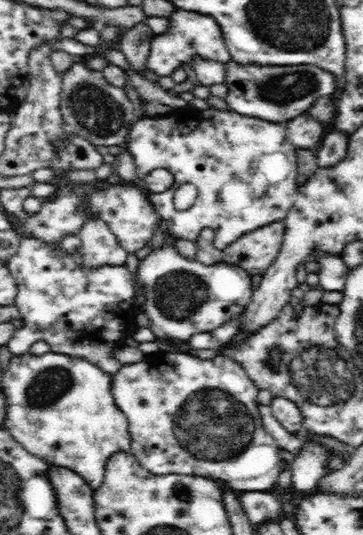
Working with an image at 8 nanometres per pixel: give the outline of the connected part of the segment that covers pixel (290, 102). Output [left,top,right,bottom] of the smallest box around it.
[224,60,338,124]

